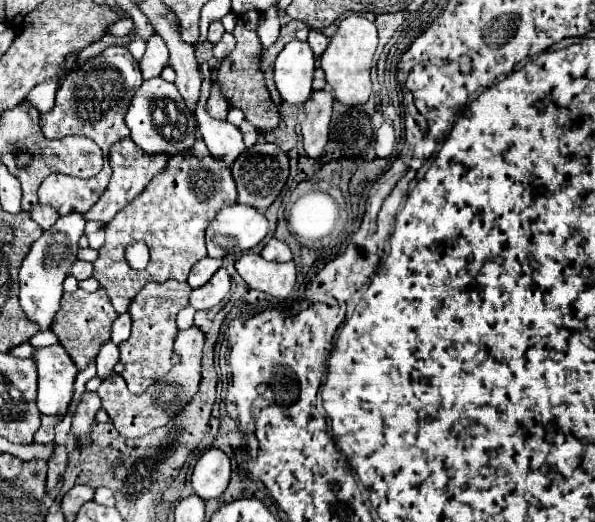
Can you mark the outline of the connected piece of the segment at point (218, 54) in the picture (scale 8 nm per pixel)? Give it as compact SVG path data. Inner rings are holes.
M224 33L222 39L220 39L216 45L213 45L214 57L218 60L222 60L234 50L234 47L236 47L234 35L232 35L232 33Z

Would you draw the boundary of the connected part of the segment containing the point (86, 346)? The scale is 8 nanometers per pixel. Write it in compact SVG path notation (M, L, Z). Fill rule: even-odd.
M98 287L94 293L88 293L84 289L76 289L74 293L62 295L60 311L54 317L52 331L60 339L60 345L72 357L78 371L84 371L96 359L100 347L106 341L110 341L110 327L112 327L116 317L118 317L118 313L112 309L110 297L102 287Z

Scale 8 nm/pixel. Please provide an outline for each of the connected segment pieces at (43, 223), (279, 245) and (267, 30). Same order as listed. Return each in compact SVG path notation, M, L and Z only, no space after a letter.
M36 205L36 207L32 207L28 213L30 213L30 217L32 217L42 229L50 229L52 223L60 217L60 215L56 213L56 209L52 209L52 207L48 207L48 205Z
M270 239L266 243L266 247L260 253L264 259L268 261L292 261L292 251L286 243L278 241L278 239Z
M276 7L268 9L268 13L261 15L257 31L264 49L268 49L268 47L270 47L270 45L272 45L272 43L278 39L280 21L278 21Z

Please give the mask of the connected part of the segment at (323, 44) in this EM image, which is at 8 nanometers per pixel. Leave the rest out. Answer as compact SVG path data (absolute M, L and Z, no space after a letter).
M310 29L308 43L310 43L310 47L312 47L314 55L316 55L316 57L320 57L320 55L324 53L324 49L328 47L328 37L326 37L322 31L314 31L314 29Z

